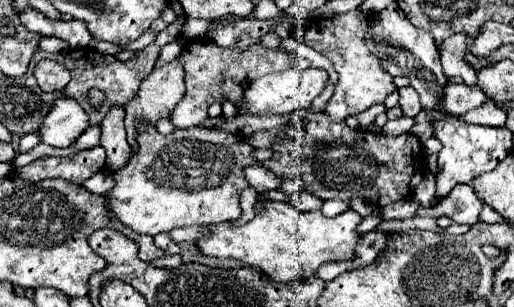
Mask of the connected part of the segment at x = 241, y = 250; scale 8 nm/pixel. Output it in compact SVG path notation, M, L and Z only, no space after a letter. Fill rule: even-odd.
M261 202L261 212L255 214L253 220L241 226L233 226L231 222L209 226L213 232L209 238L197 240L197 248L207 256L217 258L235 258L245 266L261 270L275 282L295 282L299 278L309 278L315 270L331 260L347 260L355 256L355 244L359 234L355 226L363 218L345 210L343 214L329 218L321 212L301 212L291 202Z

